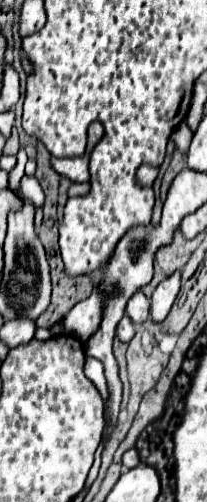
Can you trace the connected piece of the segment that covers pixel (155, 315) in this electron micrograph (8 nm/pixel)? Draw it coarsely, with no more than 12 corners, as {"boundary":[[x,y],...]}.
{"boundary":[[180,271],[162,281],[150,297],[150,319],[164,321],[178,289]]}

